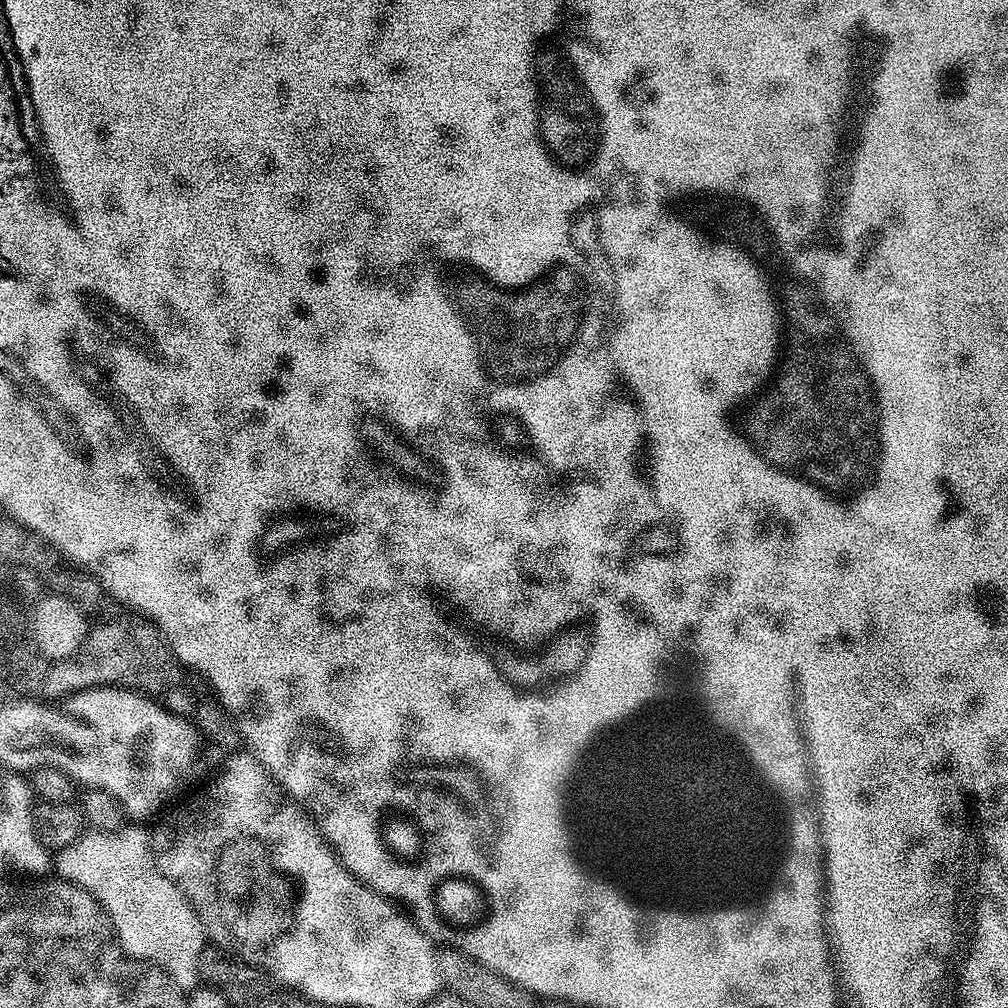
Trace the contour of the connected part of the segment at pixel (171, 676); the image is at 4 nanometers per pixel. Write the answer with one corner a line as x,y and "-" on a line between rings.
128,614
118,620
100,622
97,628
95,625
74,655
57,660
49,667
42,692
48,695
45,697
49,701
56,702
87,688
101,688
107,684
143,692
179,716
188,718
193,715
194,697
188,690
185,669
172,655
167,640
156,625
147,618

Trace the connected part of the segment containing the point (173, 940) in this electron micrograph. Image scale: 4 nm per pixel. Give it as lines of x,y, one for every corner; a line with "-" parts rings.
125,826
113,832
85,831
70,846
54,856
54,872
59,879
77,884
102,906
110,918
116,941
127,956
155,964
181,990
197,987
200,955
206,933
200,915
154,862
150,832
144,826

